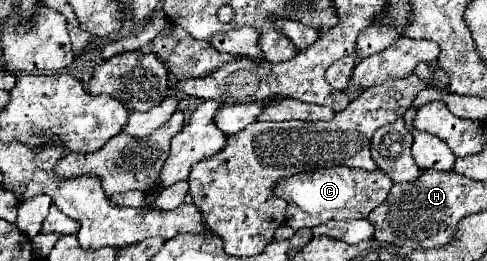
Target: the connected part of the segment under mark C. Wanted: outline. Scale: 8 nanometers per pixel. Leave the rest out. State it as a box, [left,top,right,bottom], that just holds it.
[275,165,393,231]

